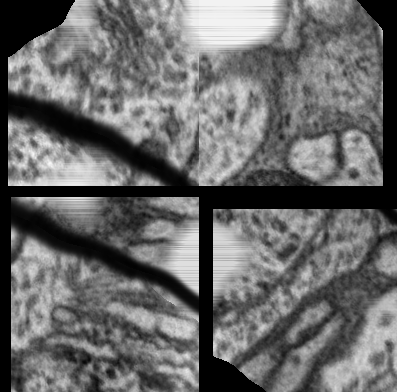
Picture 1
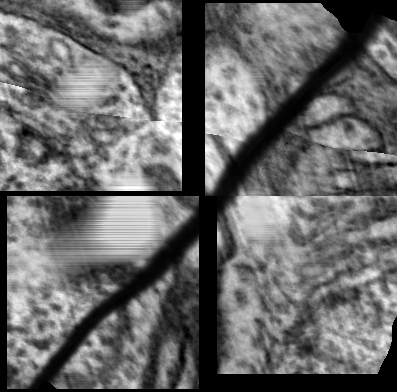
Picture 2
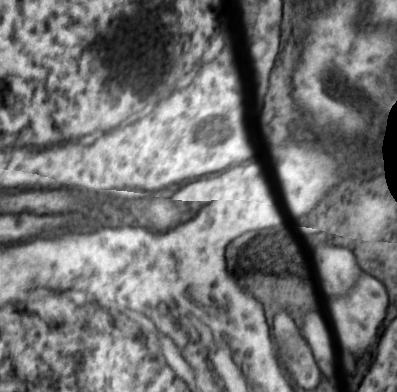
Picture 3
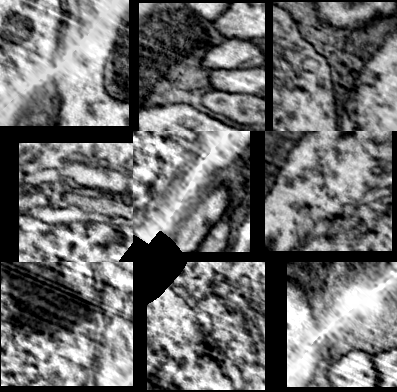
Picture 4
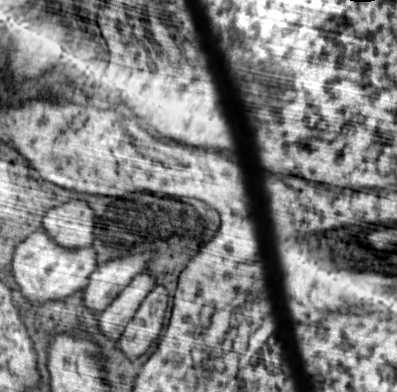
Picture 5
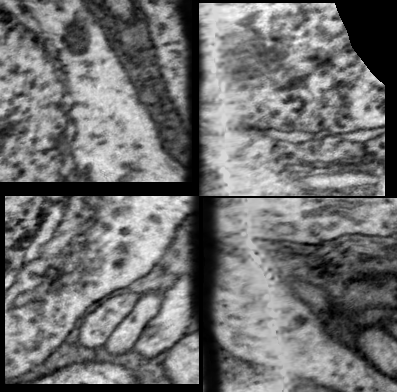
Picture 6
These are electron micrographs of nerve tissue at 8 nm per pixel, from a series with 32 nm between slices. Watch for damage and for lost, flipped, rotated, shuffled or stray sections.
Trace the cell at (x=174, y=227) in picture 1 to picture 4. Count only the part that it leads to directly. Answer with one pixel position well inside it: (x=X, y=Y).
(x=233, y=54)

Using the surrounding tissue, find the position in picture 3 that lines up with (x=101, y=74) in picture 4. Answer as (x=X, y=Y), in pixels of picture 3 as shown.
(x=239, y=233)

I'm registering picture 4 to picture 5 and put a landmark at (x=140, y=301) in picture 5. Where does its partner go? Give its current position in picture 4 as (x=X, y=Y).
(x=226, y=91)

